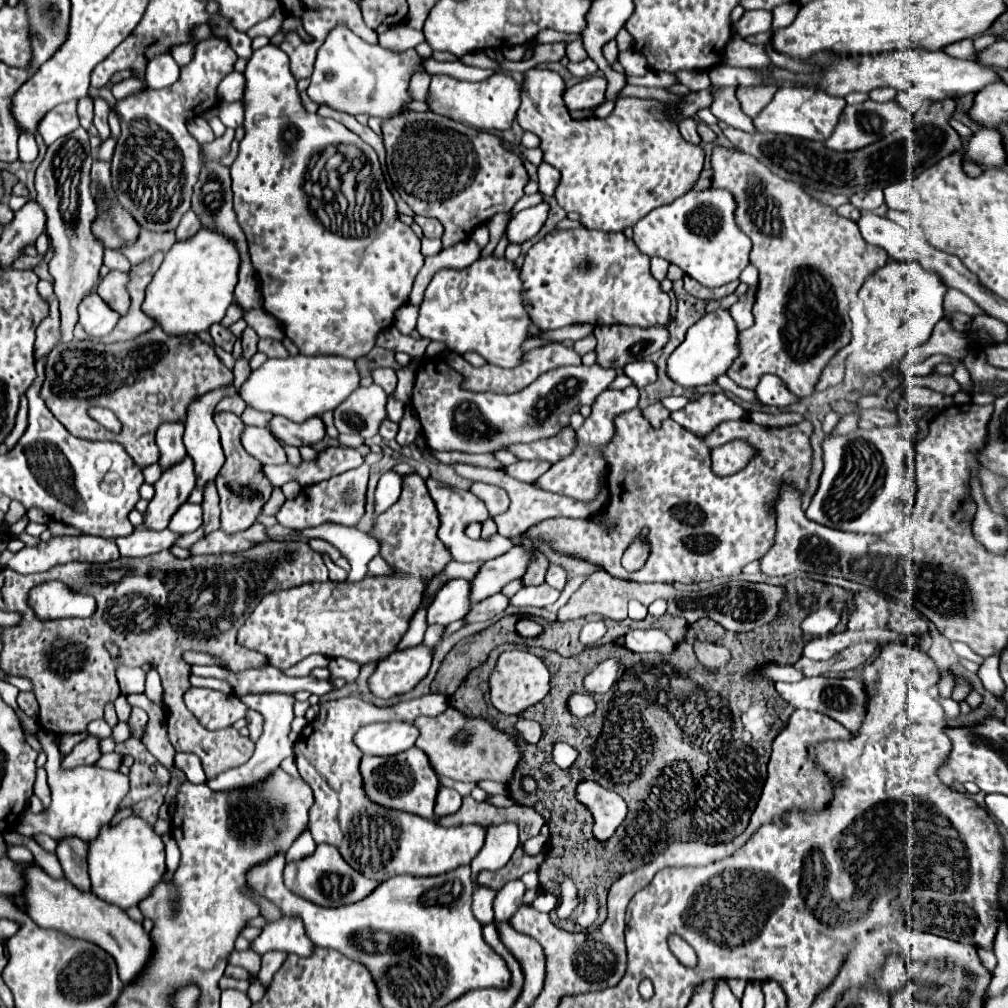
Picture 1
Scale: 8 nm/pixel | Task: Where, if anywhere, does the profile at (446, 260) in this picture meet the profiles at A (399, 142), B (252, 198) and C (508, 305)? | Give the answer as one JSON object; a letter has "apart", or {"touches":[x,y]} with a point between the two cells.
{"A":{"touches":[455,244]},"B":{"touches":[415,279]},"C":{"touches":[444,269]}}

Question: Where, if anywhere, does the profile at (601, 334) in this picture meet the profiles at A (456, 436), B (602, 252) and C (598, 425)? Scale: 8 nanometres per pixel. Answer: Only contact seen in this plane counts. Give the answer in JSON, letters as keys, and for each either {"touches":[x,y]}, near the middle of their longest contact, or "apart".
{"A":{"touches":[604,367]},"B":{"touches":[631,325]},"C":"apart"}

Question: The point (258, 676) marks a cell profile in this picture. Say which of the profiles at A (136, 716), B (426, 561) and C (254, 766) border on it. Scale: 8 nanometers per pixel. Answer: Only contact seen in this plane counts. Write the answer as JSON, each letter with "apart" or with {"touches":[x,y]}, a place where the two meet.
{"A":"apart","B":{"touches":[275,666]},"C":{"touches":[268,692]}}

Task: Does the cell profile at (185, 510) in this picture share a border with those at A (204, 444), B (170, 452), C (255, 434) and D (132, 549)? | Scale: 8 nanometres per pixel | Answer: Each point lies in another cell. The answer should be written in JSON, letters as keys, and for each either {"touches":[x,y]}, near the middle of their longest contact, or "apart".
{"A":{"touches":[193,502]},"B":"apart","C":"apart","D":{"touches":[174,532]}}

